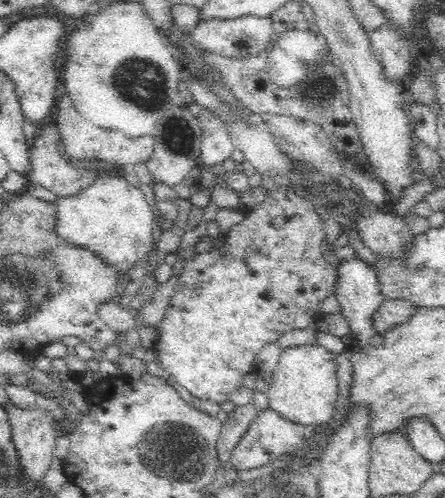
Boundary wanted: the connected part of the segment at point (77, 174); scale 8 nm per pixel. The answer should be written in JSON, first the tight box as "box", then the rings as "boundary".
{"box":[26,124,100,197],"boundary":[[[55,124],[40,126],[36,138],[30,142],[30,166],[26,173],[27,180],[30,184],[51,190],[57,197],[73,196],[87,188],[94,181],[95,174],[100,171],[71,166],[61,149],[61,145],[60,134]]]}

